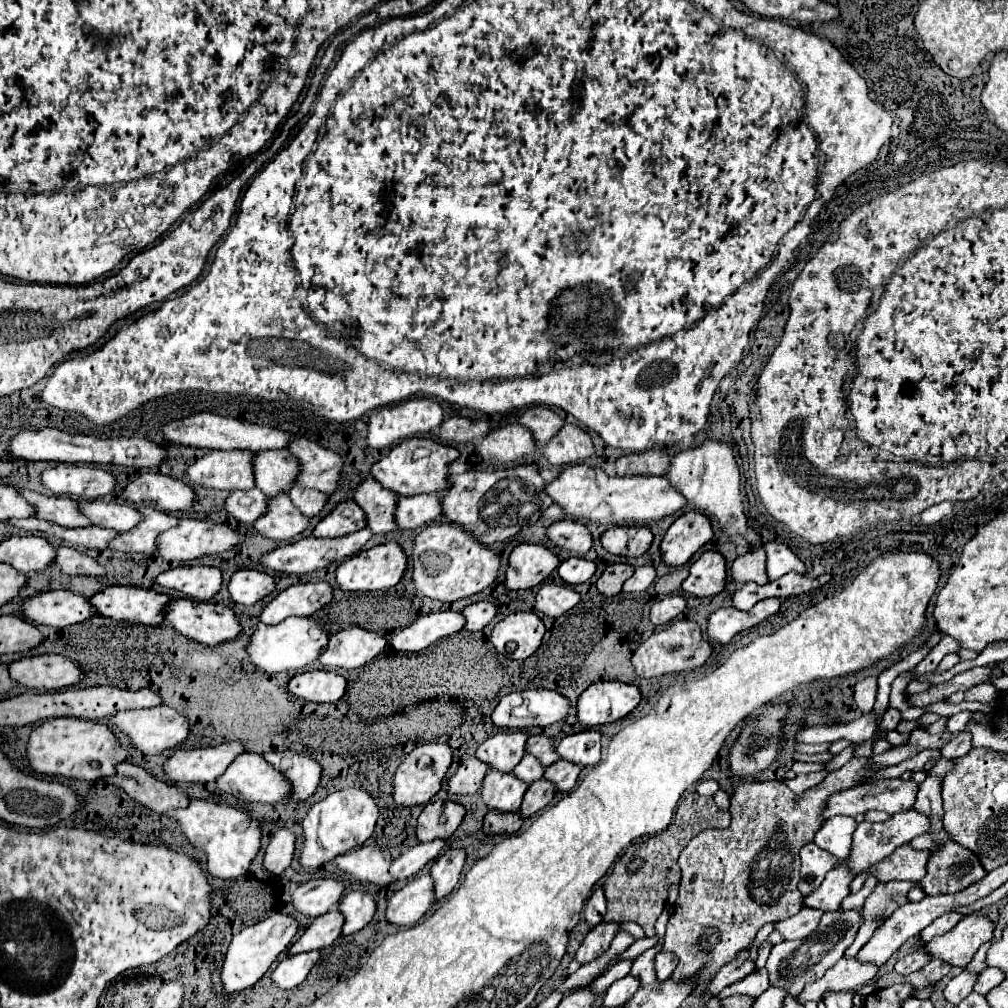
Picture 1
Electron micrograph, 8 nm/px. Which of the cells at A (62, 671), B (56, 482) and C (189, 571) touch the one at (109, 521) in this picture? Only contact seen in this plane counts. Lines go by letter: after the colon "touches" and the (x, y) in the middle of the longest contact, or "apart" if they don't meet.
A: apart
B: touches (91, 499)
C: apart

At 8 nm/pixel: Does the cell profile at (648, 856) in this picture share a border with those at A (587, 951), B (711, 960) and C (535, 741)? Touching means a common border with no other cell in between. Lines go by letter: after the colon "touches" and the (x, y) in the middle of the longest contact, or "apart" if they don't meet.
A: touches (611, 922)
B: touches (695, 836)
C: apart

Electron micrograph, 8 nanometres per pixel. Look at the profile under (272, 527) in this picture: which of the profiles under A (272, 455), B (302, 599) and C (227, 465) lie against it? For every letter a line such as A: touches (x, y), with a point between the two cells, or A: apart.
A: touches (277, 494)
B: apart
C: apart

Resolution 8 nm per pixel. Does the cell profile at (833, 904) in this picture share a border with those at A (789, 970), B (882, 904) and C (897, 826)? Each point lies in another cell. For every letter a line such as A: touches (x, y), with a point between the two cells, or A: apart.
A: touches (831, 910)
B: apart
C: touches (848, 868)

